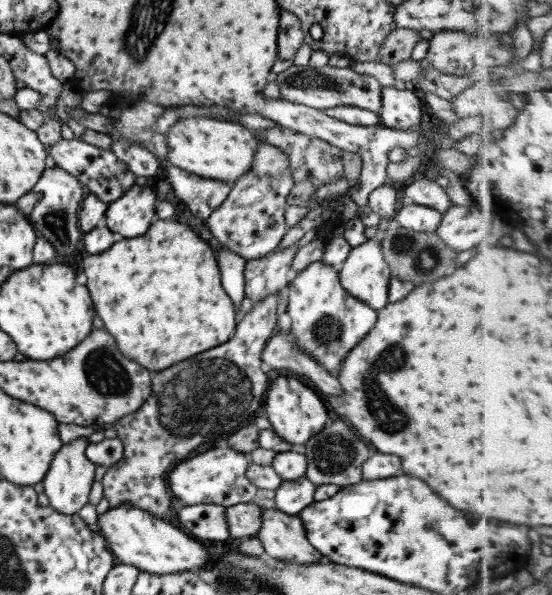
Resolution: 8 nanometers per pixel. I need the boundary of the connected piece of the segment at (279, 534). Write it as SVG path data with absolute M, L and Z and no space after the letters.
M276 509L262 510L262 524L256 531L254 538L260 543L265 557L288 564L318 564L324 562L322 555L306 540L304 527L297 516Z

